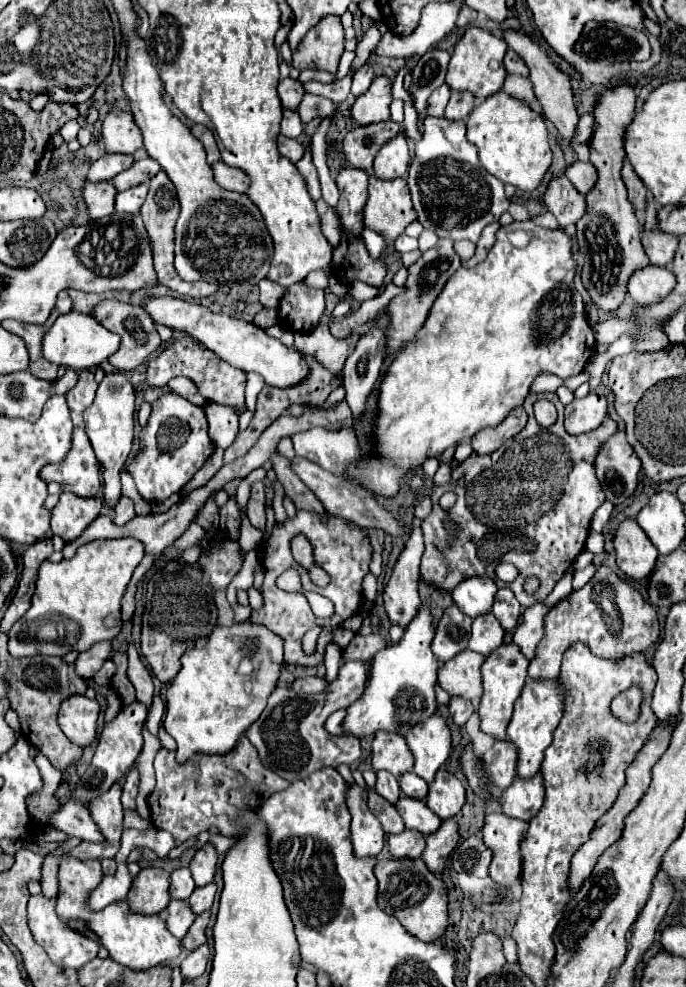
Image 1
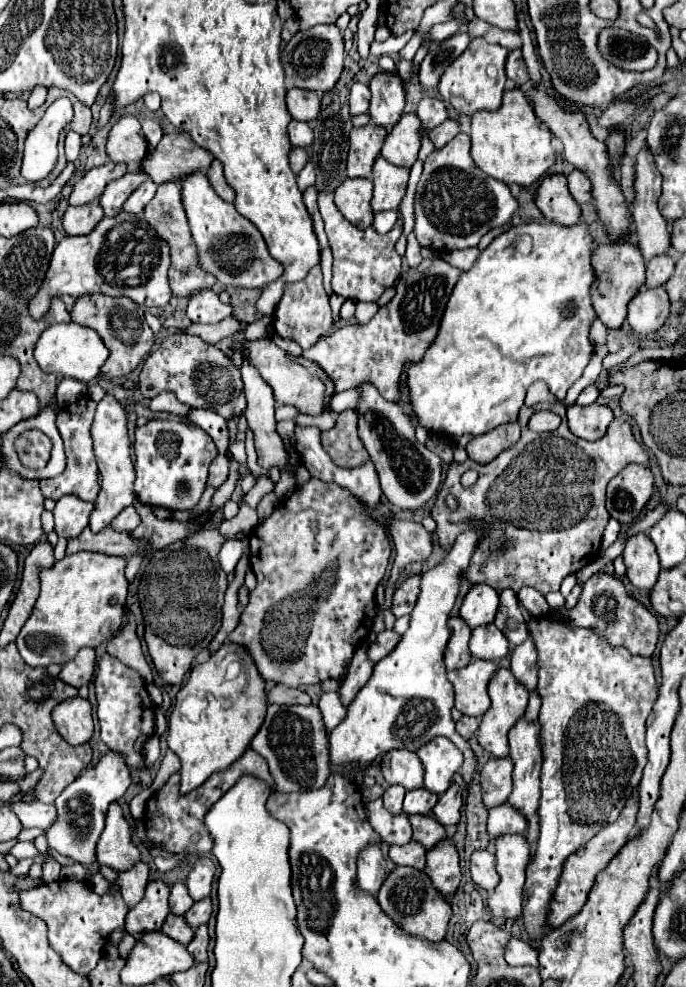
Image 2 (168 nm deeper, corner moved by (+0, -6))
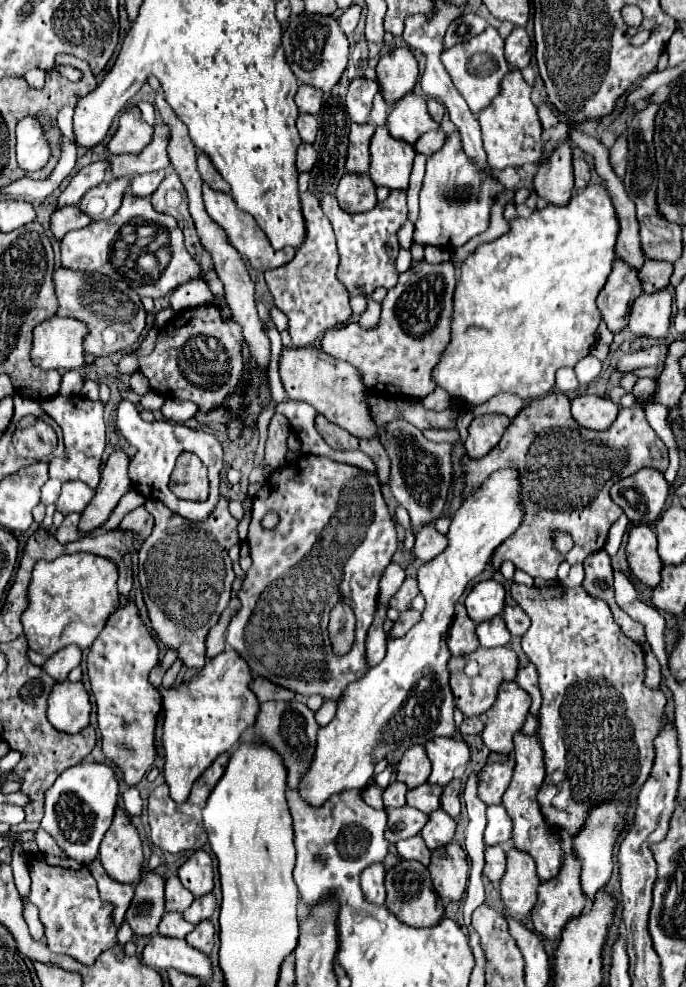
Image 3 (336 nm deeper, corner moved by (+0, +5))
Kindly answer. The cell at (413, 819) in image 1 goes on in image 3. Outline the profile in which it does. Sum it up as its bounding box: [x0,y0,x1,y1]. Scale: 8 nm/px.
[420,808,456,850]

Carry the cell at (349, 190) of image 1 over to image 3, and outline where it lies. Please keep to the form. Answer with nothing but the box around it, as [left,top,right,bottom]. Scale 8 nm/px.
[336,174,376,214]

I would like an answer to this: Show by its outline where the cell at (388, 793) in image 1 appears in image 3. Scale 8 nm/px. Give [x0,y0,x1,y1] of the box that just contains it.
[384,782,406,808]

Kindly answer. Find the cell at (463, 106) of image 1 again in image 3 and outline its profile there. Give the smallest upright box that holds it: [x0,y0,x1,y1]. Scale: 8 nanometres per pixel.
[414,130,446,156]

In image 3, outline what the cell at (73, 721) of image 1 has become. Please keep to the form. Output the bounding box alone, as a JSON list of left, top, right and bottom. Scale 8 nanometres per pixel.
[48,682,90,734]

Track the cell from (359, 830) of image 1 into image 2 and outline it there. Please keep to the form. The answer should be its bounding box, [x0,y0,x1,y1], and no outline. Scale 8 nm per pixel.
[358,843,386,895]

